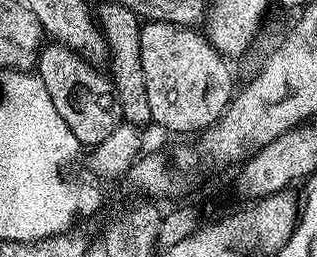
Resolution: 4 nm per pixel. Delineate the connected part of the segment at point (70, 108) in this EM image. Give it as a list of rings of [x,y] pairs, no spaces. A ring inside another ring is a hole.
[[[47,42],[38,52],[36,73],[44,81],[48,97],[52,97],[52,105],[56,105],[56,113],[64,117],[64,125],[72,129],[72,137],[87,149],[99,147],[120,125],[118,92],[114,90],[111,76],[98,71],[101,70],[95,64],[86,62],[60,43]]]

